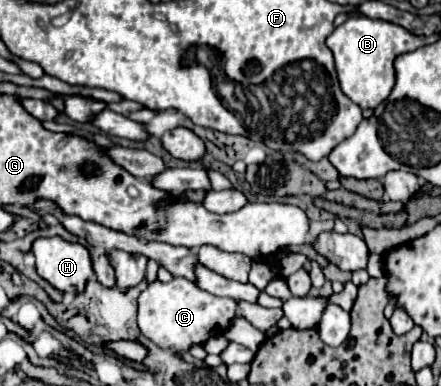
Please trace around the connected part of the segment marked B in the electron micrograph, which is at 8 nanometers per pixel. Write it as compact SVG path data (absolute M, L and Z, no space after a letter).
M350 16L344 24L340 24L326 40L328 48L334 54L336 62L336 74L342 92L358 104L362 110L376 108L380 102L384 102L394 88L394 58L420 48L418 36L410 34L398 24L384 22L384 20L372 20L366 16Z

